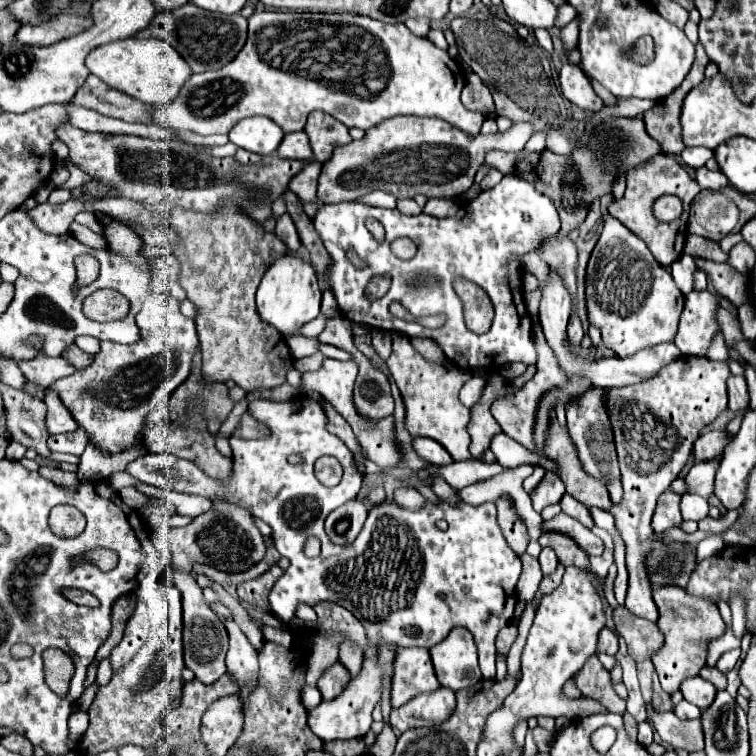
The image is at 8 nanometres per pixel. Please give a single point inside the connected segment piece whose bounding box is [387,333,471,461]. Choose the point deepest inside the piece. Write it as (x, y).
(430, 392)

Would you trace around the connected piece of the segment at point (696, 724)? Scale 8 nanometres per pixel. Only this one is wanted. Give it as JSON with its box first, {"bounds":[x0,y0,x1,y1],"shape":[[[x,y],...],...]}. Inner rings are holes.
{"bounds":[653,713,703,751],"shape":[[[655,713],[653,715],[655,729],[659,737],[671,747],[683,747],[687,751],[703,749],[703,719],[681,721],[675,713]]]}

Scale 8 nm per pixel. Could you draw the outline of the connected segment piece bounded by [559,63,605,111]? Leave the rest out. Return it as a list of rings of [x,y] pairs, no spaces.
[[[565,63],[559,71],[559,83],[561,83],[561,93],[583,111],[601,111],[605,107],[601,97],[593,91],[591,81],[577,65]]]

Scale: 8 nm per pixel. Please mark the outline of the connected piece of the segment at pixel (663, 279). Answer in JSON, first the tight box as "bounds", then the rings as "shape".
{"bounds":[587,211,683,357],"shape":[[[603,211],[601,217],[603,231],[587,265],[589,323],[601,329],[603,343],[613,349],[617,357],[631,357],[639,349],[671,343],[683,311],[683,293],[677,289],[671,273],[655,261],[637,235],[609,213]]]}

